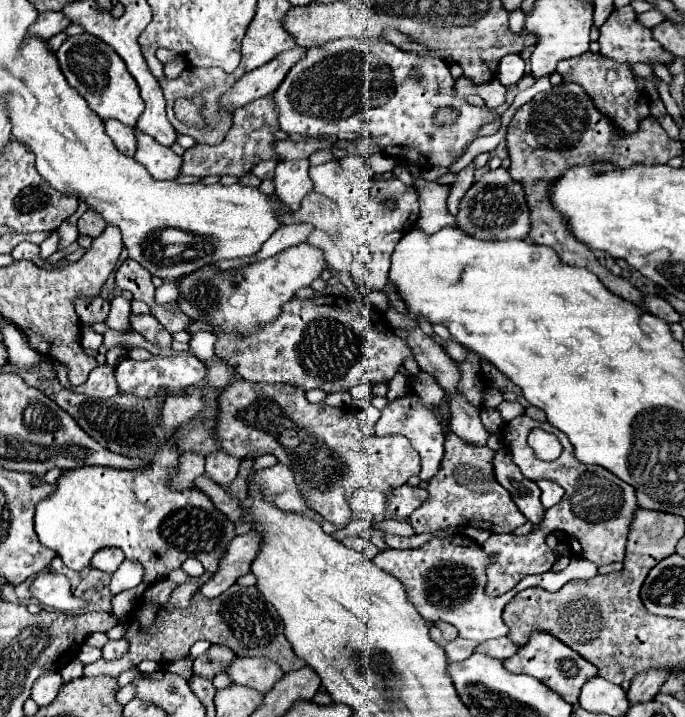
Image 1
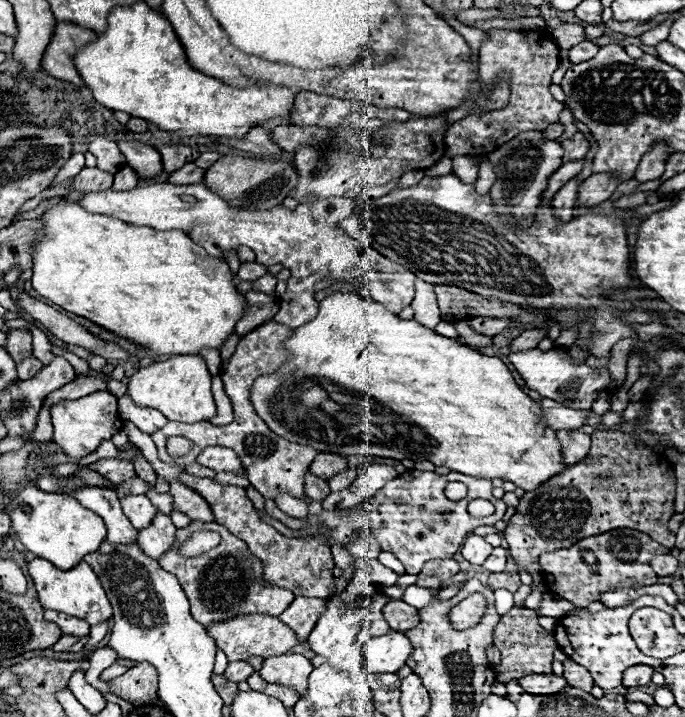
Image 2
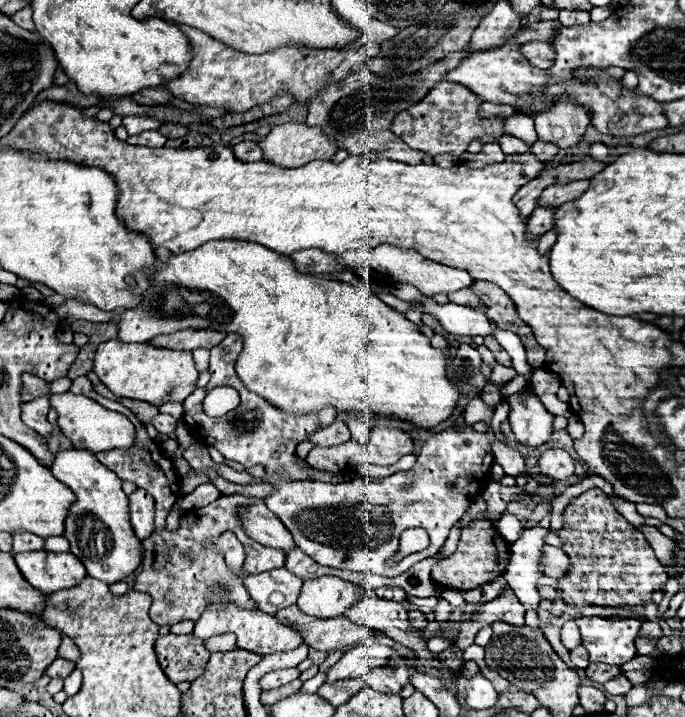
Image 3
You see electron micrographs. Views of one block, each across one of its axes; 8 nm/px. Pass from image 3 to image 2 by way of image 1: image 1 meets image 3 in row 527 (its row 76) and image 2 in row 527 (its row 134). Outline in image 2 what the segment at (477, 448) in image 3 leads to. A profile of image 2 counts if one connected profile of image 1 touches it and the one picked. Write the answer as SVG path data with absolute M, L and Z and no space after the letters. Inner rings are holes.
M408 470L400 476L396 476L396 480L390 480L380 492L376 492L374 496L370 496L366 502L362 502L358 512L352 514L340 514L340 510L322 510L320 516L310 514L306 518L302 518L302 522L306 522L308 526L302 526L300 530L304 530L304 538L312 538L312 536L320 536L330 544L330 538L334 538L340 546L344 546L354 532L358 530L366 530L372 532L382 550L392 552L406 568L406 574L418 574L422 564L434 558L450 558L454 552L460 550L462 540L466 538L468 532L472 532L478 526L484 524L494 524L498 520L502 520L504 512L506 512L506 504L498 498L492 496L492 482L484 480L484 478L472 478L460 472L450 472L448 476L440 476L436 472L420 472L420 470ZM448 482L462 482L468 486L468 496L460 502L450 502L444 496L444 488ZM476 498L484 498L490 500L496 508L494 514L484 516L484 518L476 518L468 514L468 502L476 500Z

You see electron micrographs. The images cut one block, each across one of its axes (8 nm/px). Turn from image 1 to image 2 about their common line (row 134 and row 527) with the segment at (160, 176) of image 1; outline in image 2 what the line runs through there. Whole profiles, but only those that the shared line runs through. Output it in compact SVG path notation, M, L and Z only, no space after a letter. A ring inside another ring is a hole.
M126 496L120 500L124 514L134 524L134 528L148 528L156 518L156 506L148 500L148 496Z

